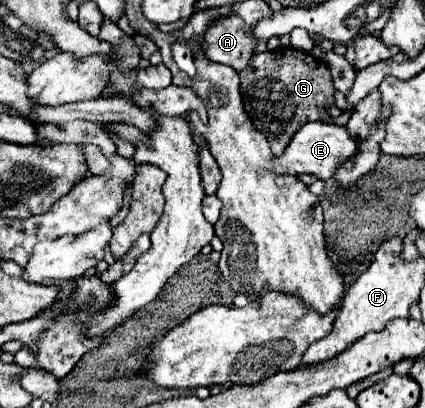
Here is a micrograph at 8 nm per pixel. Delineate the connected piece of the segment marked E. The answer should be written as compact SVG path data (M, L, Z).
M305 123L299 133L293 137L293 141L287 145L285 153L281 157L273 157L273 169L277 173L289 173L289 175L301 175L311 173L319 179L329 179L335 175L337 167L345 161L353 159L357 155L359 147L355 139L349 135L347 127L335 125L335 123Z

